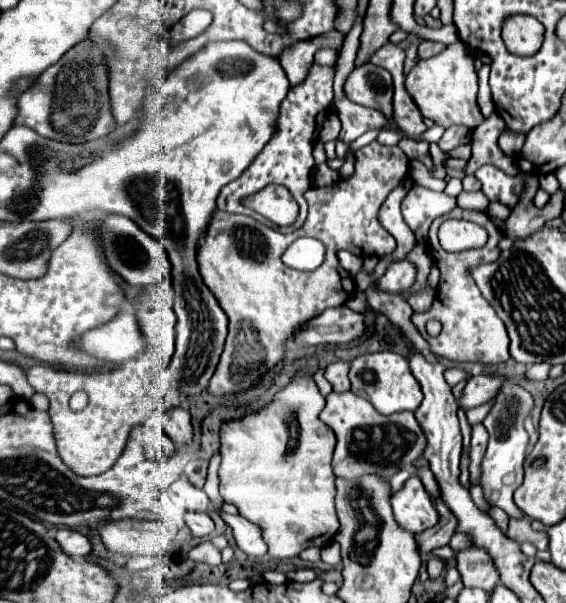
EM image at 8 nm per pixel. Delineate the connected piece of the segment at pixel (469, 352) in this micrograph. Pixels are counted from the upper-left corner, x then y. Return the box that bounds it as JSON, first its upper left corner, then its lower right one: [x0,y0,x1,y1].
[413,218,509,364]

